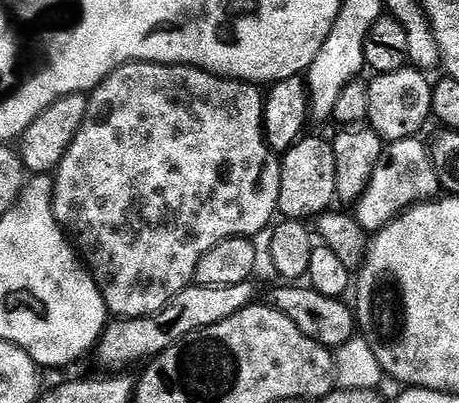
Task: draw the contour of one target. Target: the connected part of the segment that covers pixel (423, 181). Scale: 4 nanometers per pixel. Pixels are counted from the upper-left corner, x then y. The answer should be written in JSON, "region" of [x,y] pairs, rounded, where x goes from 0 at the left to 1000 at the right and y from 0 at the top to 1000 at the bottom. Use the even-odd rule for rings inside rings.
{"region":[[[906,340],[850,350],[839,357],[832,385],[824,385],[815,434],[806,434],[806,459],[771,511],[771,536],[795,581],[817,583],[882,519],[943,496],[959,476],[954,424],[941,402],[935,362],[922,360]]]}

